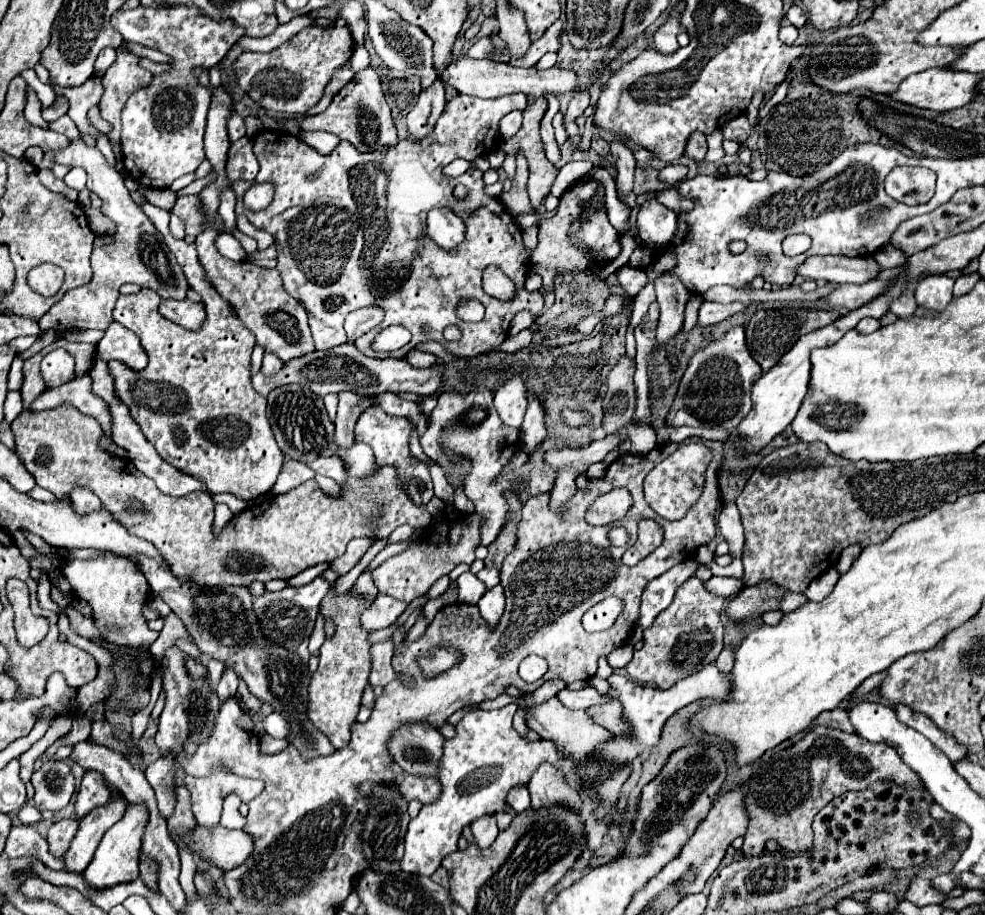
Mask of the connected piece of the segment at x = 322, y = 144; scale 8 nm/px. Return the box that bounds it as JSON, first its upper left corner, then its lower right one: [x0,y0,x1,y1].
[299,131,339,155]

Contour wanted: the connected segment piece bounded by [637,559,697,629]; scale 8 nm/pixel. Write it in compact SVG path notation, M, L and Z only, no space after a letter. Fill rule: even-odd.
M689 559L687 563L681 563L673 569L669 569L667 573L663 573L661 577L653 579L645 587L643 601L641 601L641 615L639 615L639 621L637 621L641 625L641 629L651 627L655 617L671 605L677 587L693 575L695 567L697 567L697 561Z

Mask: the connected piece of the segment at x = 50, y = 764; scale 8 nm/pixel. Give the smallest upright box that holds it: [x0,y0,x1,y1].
[31,759,75,811]

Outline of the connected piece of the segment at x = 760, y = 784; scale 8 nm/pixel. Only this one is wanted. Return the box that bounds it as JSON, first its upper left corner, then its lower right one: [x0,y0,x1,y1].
[741,727,925,857]

